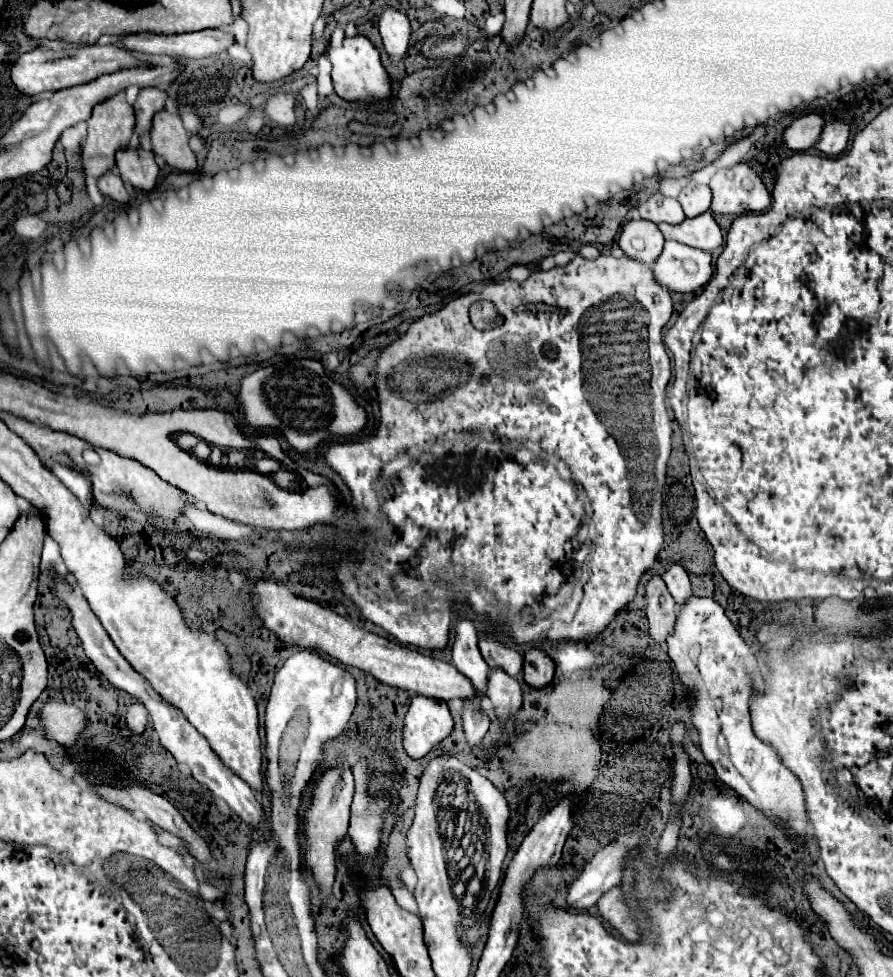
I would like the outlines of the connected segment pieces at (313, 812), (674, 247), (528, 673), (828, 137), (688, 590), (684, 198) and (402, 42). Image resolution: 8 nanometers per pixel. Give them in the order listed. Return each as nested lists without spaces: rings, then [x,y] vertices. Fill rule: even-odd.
[[[340,767],[340,769],[330,769],[326,771],[320,779],[316,779],[314,785],[314,799],[310,803],[310,807],[304,813],[304,825],[302,831],[306,835],[308,841],[308,851],[306,851],[306,867],[312,873],[314,881],[318,883],[322,897],[328,897],[332,891],[332,883],[334,883],[334,863],[336,863],[336,855],[334,849],[338,845],[338,841],[346,835],[348,829],[348,821],[350,821],[350,803],[352,803],[352,795],[354,795],[354,779],[352,779],[352,771],[348,767]]]
[[[666,241],[664,251],[652,271],[662,287],[678,293],[698,291],[714,273],[708,251],[680,245],[676,241]]]
[[[530,649],[524,655],[524,681],[534,689],[544,689],[552,683],[554,663],[544,651]]]
[[[826,123],[814,147],[826,155],[840,155],[848,145],[848,133],[846,123]]]
[[[672,563],[666,573],[662,575],[670,595],[674,597],[676,605],[684,605],[690,597],[692,597],[692,587],[690,587],[690,579],[686,575],[686,571],[682,569],[682,565],[678,563]]]
[[[688,181],[686,187],[680,191],[678,201],[686,213],[686,217],[696,217],[702,215],[704,211],[708,211],[710,207],[710,187],[708,185],[700,185],[696,181]]]
[[[388,5],[382,7],[382,13],[378,15],[378,29],[386,53],[394,57],[404,57],[410,41],[410,21],[406,13]]]

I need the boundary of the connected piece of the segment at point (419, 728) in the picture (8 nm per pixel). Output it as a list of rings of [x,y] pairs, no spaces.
[[[414,695],[404,717],[402,745],[408,757],[422,759],[432,747],[444,741],[454,729],[454,719],[446,701],[436,701],[424,695]]]

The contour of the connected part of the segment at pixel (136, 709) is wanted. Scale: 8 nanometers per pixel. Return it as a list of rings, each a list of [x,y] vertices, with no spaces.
[[[140,701],[132,703],[126,713],[126,729],[132,735],[142,735],[146,731],[146,725],[148,725],[148,711],[144,709],[144,705],[140,705]]]

